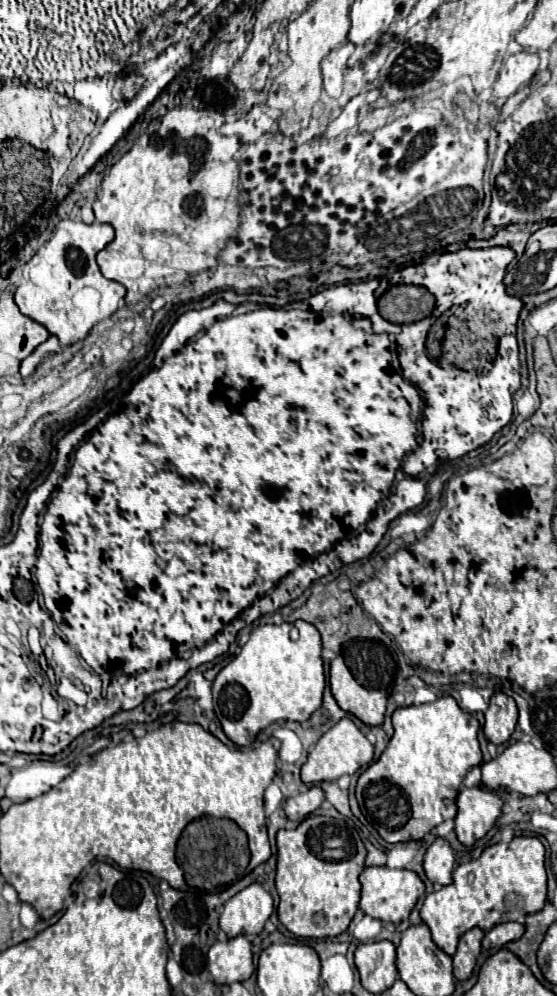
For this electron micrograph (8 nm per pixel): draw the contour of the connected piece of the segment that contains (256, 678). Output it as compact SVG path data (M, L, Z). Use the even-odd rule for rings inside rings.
M298 620L296 630L300 632L300 636L292 642L292 626L294 624L288 622L282 622L280 626L258 626L250 634L248 642L242 646L240 654L218 672L212 684L216 718L220 720L224 734L236 746L252 744L256 734L276 720L306 722L312 716L312 712L316 712L322 706L322 692L326 680L320 658L320 634L308 622ZM240 688L248 696L246 710L244 700L240 700Z

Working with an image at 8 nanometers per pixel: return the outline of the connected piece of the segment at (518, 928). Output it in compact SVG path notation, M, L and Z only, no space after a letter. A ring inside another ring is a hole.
M504 922L504 924L498 924L494 926L488 934L486 934L486 940L490 946L506 946L508 942L514 942L518 940L520 936L524 934L524 926L518 924L518 922Z

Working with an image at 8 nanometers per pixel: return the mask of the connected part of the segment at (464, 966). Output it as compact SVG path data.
M472 928L468 930L460 942L458 942L458 950L454 954L454 978L456 980L466 980L470 978L474 966L476 966L476 958L480 954L480 942L484 938L484 932L480 928Z

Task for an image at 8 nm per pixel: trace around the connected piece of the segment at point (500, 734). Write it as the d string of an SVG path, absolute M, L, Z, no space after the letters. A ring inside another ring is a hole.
M494 692L490 698L490 706L486 710L486 724L484 724L486 740L496 746L504 744L512 736L516 720L518 720L516 702L502 692Z

